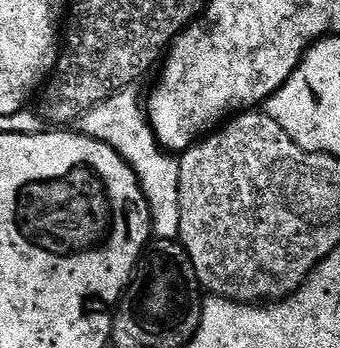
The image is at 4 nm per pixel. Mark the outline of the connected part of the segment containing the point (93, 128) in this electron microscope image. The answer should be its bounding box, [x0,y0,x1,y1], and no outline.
[78,88,181,241]

